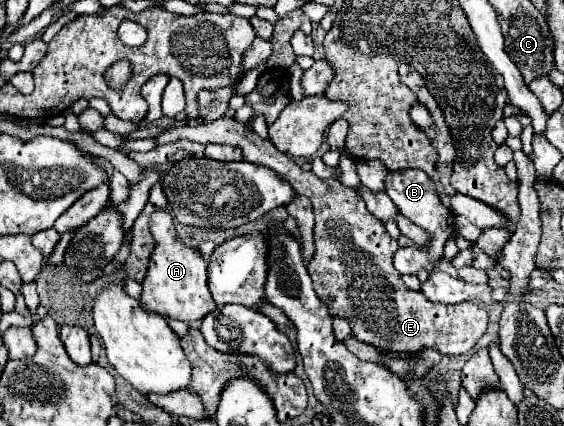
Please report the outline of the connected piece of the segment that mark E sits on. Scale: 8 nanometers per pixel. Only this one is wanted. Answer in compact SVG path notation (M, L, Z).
M218 118L210 124L198 126L182 124L160 132L154 136L154 140L156 144L174 144L178 140L190 140L198 144L238 144L244 152L244 160L278 172L296 194L308 196L316 218L316 252L308 264L314 290L328 306L332 316L348 320L358 340L378 348L390 348L394 352L436 348L442 354L466 354L486 332L488 312L484 308L472 302L460 302L452 306L430 302L422 292L406 288L406 284L400 280L400 272L392 264L398 242L390 238L384 224L376 216L370 216L366 202L354 188L346 188L334 178L322 180L314 172L302 170L284 152L278 152L270 140L262 140L260 136L246 132L244 124L232 118Z

